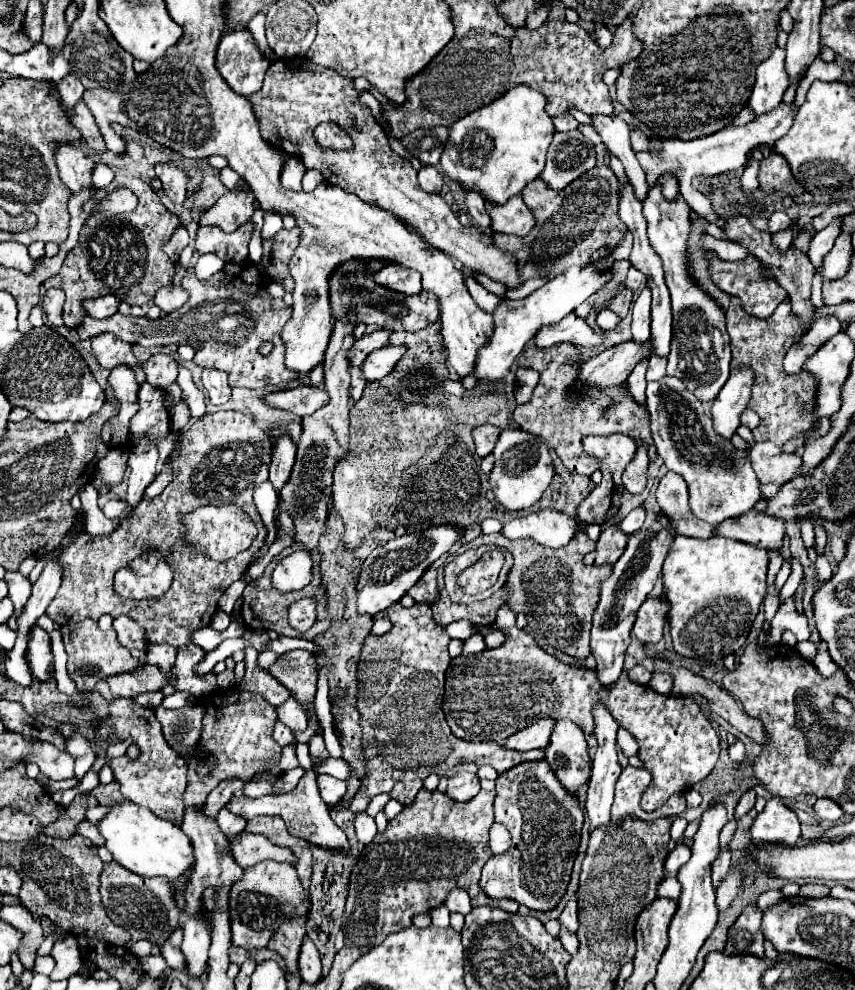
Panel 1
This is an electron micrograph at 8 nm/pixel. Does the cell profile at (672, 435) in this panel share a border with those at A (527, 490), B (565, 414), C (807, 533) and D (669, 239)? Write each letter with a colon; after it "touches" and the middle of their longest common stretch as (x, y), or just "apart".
A: apart
B: touches (650, 431)
C: apart
D: touches (686, 386)

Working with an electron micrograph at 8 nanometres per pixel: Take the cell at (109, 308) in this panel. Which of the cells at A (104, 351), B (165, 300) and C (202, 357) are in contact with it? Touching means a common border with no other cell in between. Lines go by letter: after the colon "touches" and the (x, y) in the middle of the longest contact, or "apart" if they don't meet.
A: apart
B: apart
C: touches (100, 318)

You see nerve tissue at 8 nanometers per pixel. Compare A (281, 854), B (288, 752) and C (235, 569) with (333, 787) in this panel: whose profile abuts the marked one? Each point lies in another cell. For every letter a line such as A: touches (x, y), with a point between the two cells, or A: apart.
A: apart
B: apart
C: apart

